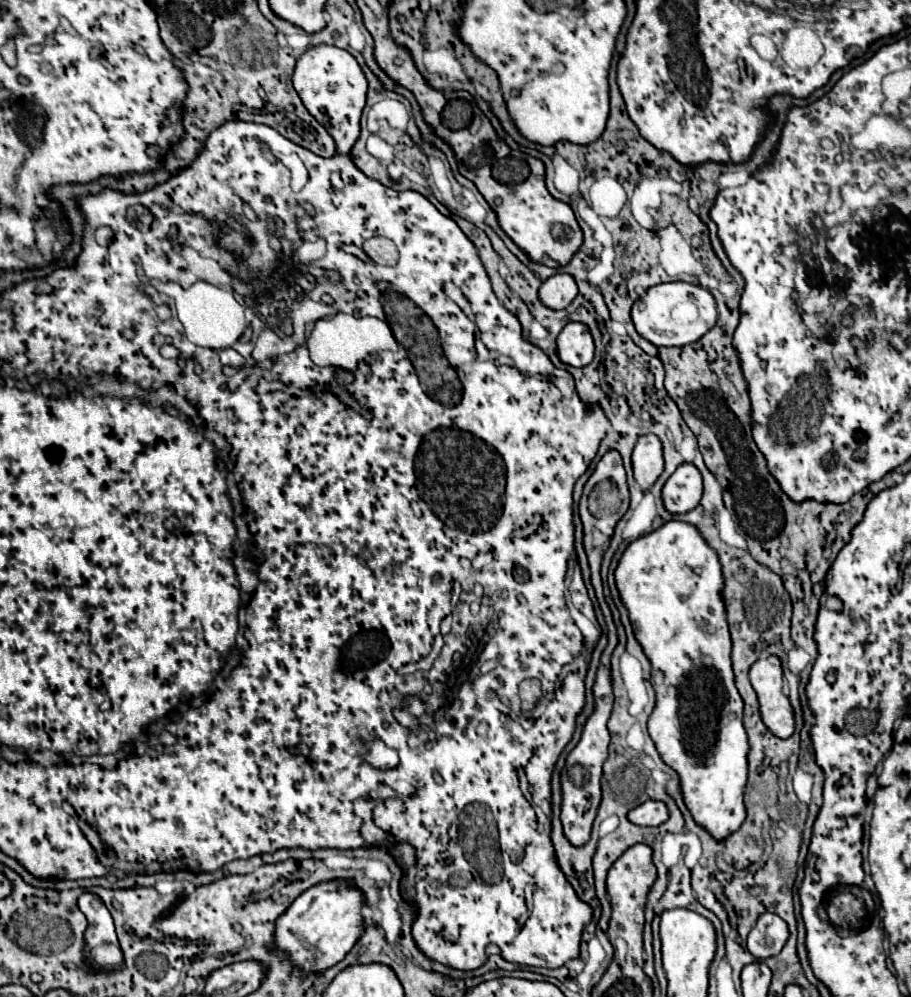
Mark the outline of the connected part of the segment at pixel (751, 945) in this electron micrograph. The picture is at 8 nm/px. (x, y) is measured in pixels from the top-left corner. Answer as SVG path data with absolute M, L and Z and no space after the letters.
M772 913L760 915L756 927L748 935L748 951L758 960L777 955L788 939L788 925Z

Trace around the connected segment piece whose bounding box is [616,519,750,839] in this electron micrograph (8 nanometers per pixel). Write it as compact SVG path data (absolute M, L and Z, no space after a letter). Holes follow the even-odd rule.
M672 519L626 547L616 567L616 585L630 613L636 639L652 663L650 681L656 689L656 707L648 719L650 737L662 753L664 763L680 775L684 801L696 823L706 827L712 837L724 839L724 835L736 831L746 819L744 791L748 781L750 743L744 729L744 699L734 685L734 669L730 659L732 639L722 599L724 575L718 553L706 543L692 523ZM702 619L708 619L708 623L718 629L714 637L698 629Z

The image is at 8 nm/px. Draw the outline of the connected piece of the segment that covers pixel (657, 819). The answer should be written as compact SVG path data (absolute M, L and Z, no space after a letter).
M648 801L648 803L642 803L640 807L632 809L628 813L628 819L636 825L642 825L642 827L654 827L654 825L662 825L666 819L670 817L668 813L668 807L666 803L662 801Z

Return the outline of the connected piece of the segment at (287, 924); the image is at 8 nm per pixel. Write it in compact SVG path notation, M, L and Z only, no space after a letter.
M332 879L332 881L318 883L318 885L310 887L308 891L304 891L288 907L288 911L276 921L276 935L274 935L276 949L284 951L288 955L288 959L292 963L296 963L298 967L302 967L306 971L322 973L324 969L328 969L328 967L336 965L338 961L342 961L344 955L360 939L360 935L364 931L364 915L362 915L364 907L366 907L366 897L364 897L364 893L350 879Z

